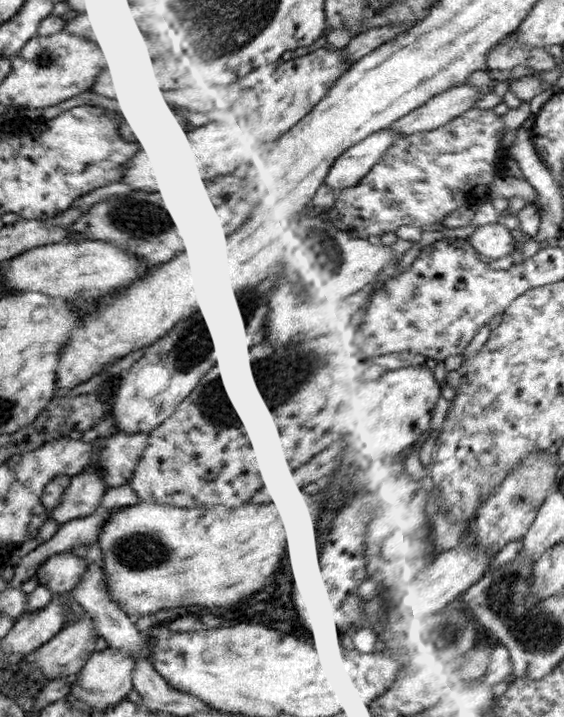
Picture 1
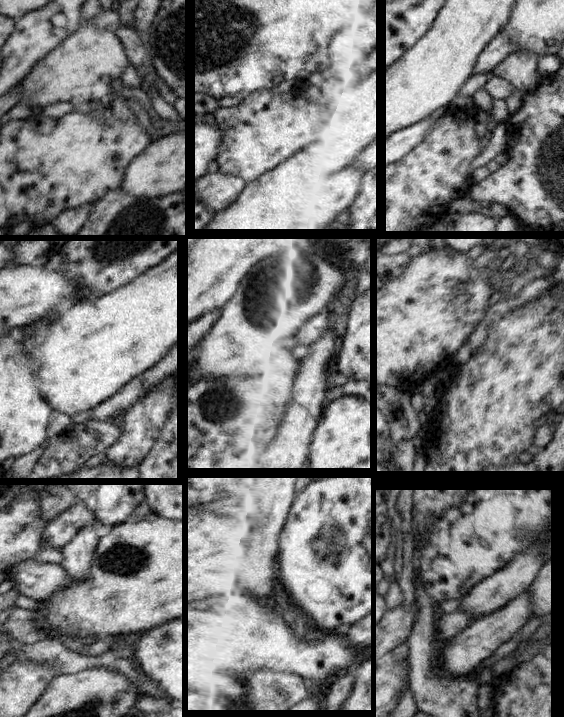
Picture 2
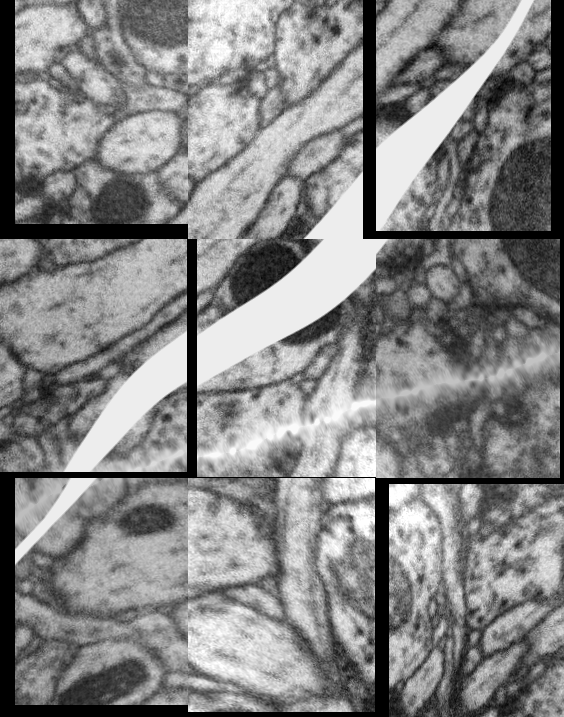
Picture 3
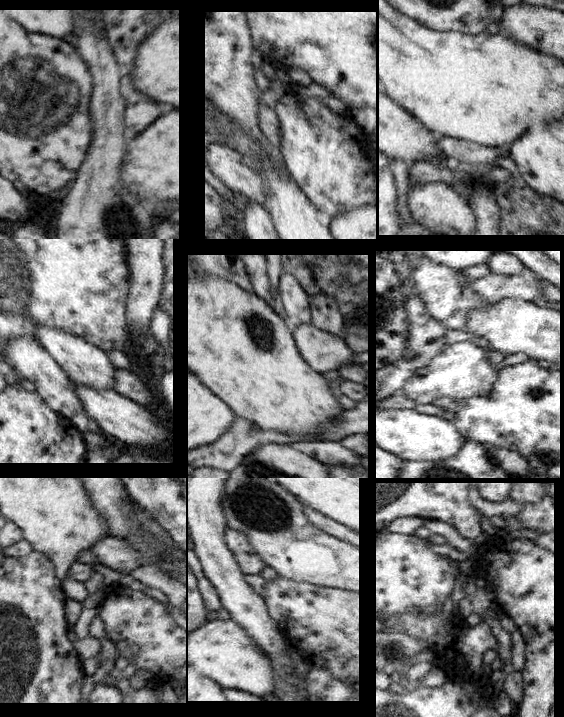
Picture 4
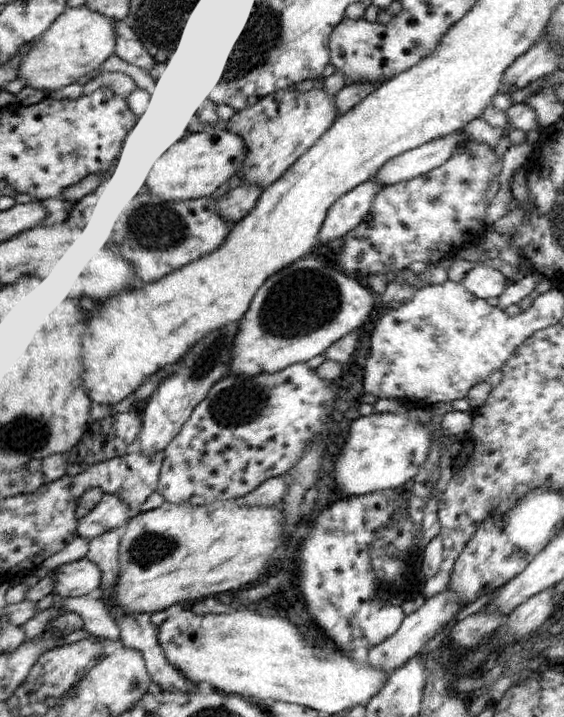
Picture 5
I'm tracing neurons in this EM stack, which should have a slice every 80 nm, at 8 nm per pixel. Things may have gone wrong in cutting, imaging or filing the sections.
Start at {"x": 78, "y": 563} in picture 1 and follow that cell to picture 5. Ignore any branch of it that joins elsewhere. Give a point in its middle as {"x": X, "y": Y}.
{"x": 79, "y": 578}

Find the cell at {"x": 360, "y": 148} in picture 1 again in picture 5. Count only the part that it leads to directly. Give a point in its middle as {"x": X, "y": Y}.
{"x": 343, "y": 218}

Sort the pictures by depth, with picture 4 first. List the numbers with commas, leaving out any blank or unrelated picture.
4, 3, 2, 5, 1

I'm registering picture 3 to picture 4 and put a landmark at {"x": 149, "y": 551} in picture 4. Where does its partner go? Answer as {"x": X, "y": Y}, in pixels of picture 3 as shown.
{"x": 357, "y": 84}

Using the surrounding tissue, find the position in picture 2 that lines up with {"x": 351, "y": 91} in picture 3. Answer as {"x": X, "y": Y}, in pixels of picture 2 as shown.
{"x": 412, "y": 90}

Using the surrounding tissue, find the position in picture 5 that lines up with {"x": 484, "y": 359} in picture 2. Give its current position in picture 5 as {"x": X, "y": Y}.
{"x": 517, "y": 391}

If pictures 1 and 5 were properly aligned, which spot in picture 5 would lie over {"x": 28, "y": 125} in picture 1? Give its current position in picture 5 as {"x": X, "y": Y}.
{"x": 57, "y": 103}

